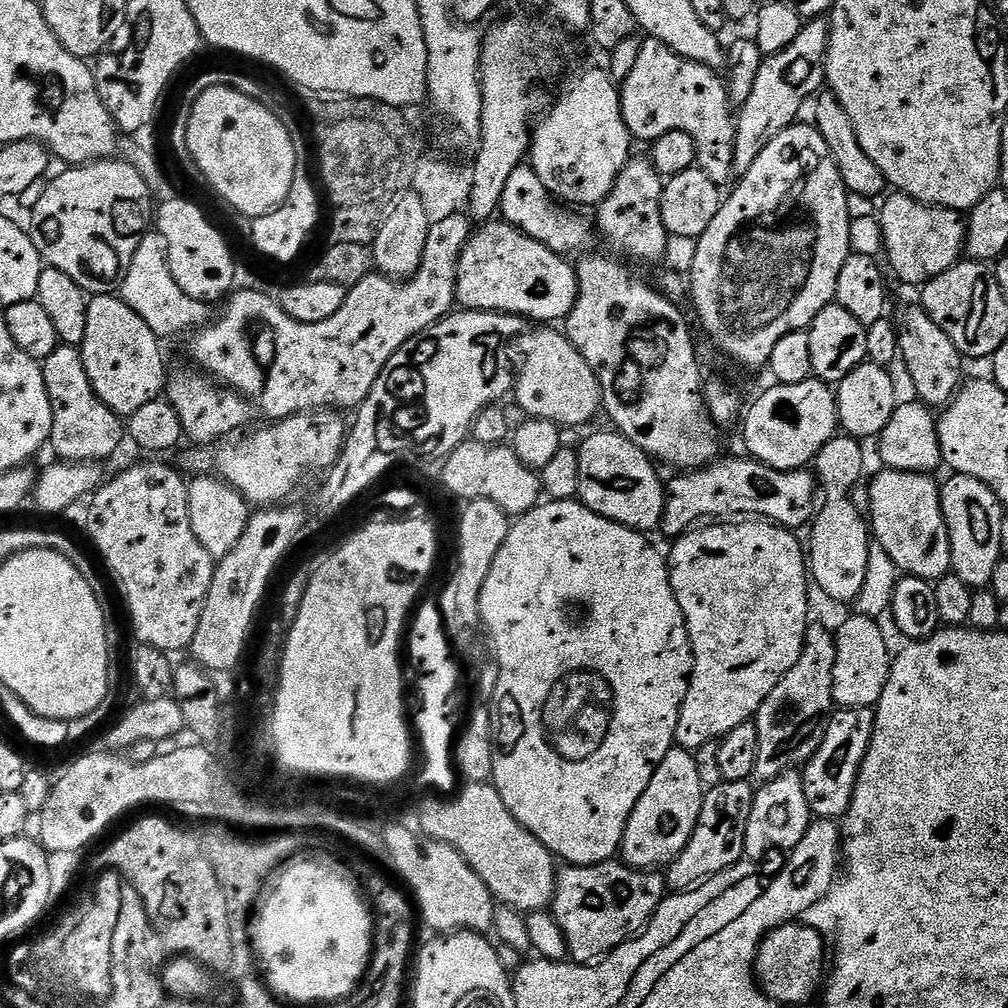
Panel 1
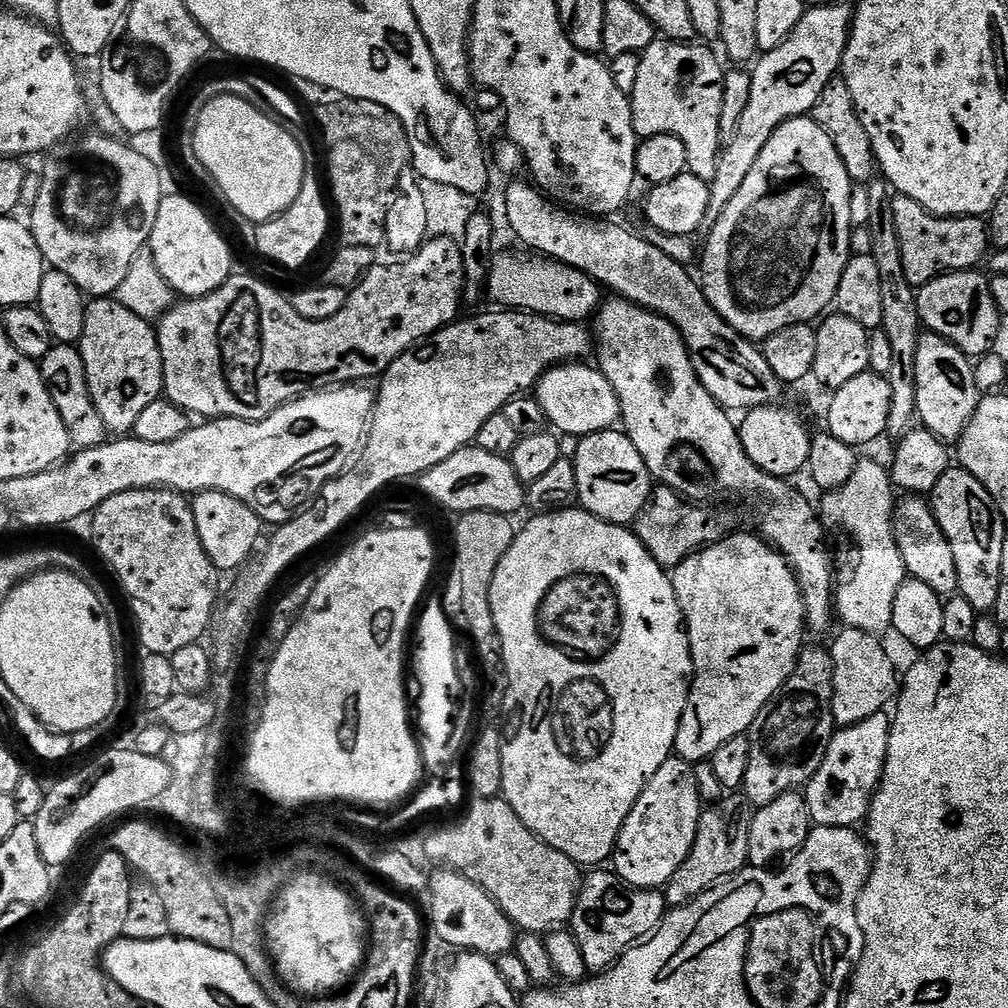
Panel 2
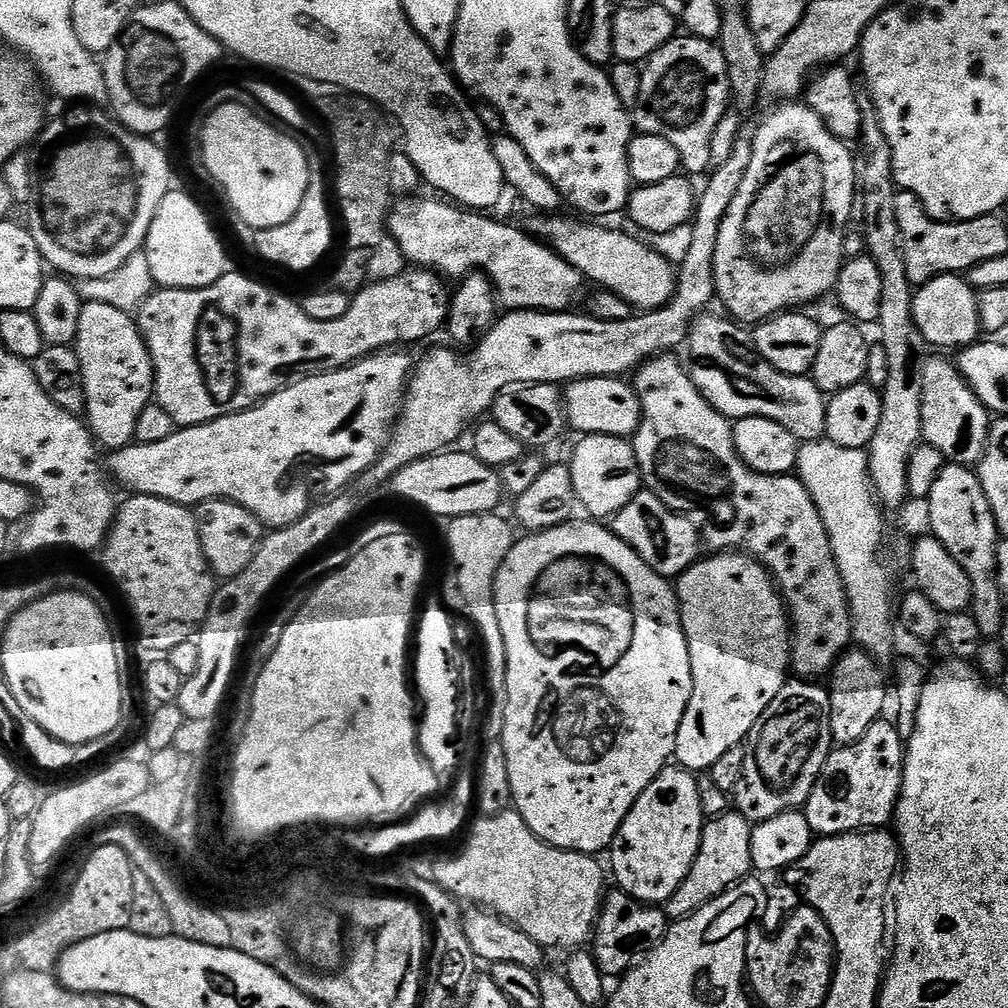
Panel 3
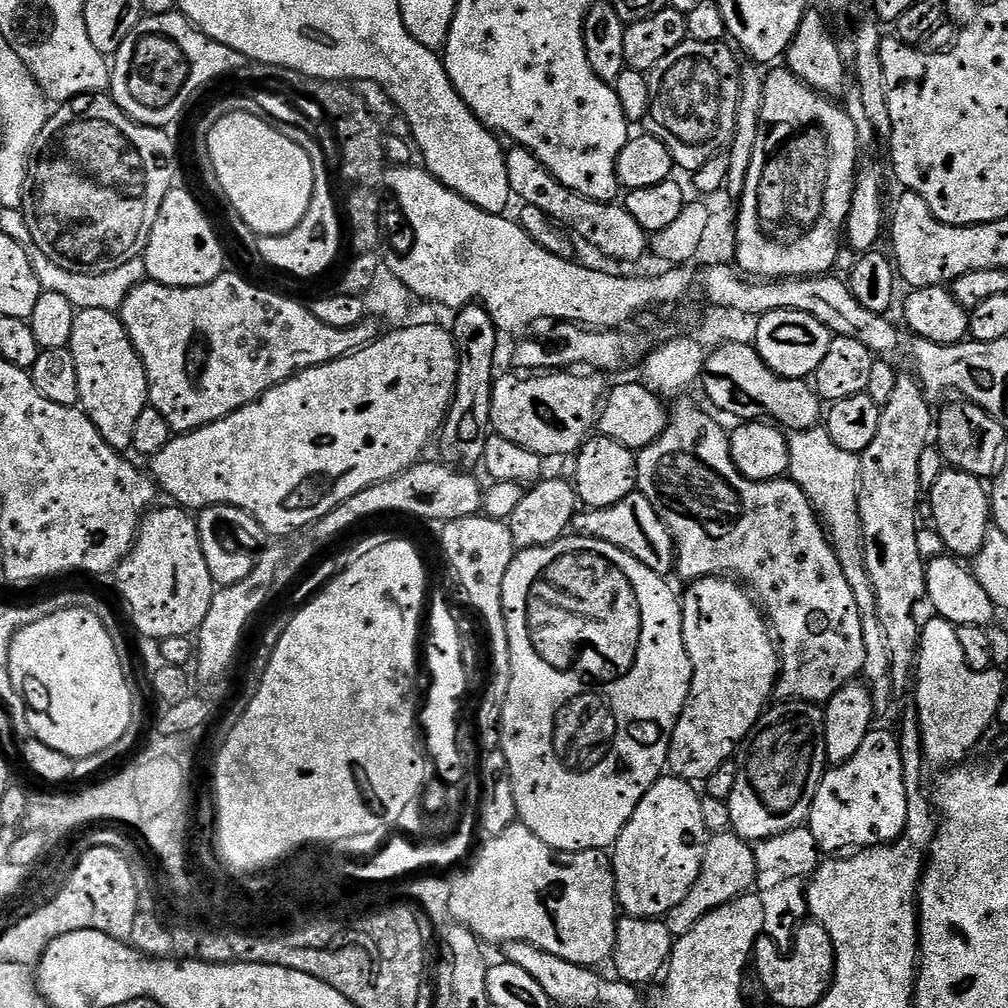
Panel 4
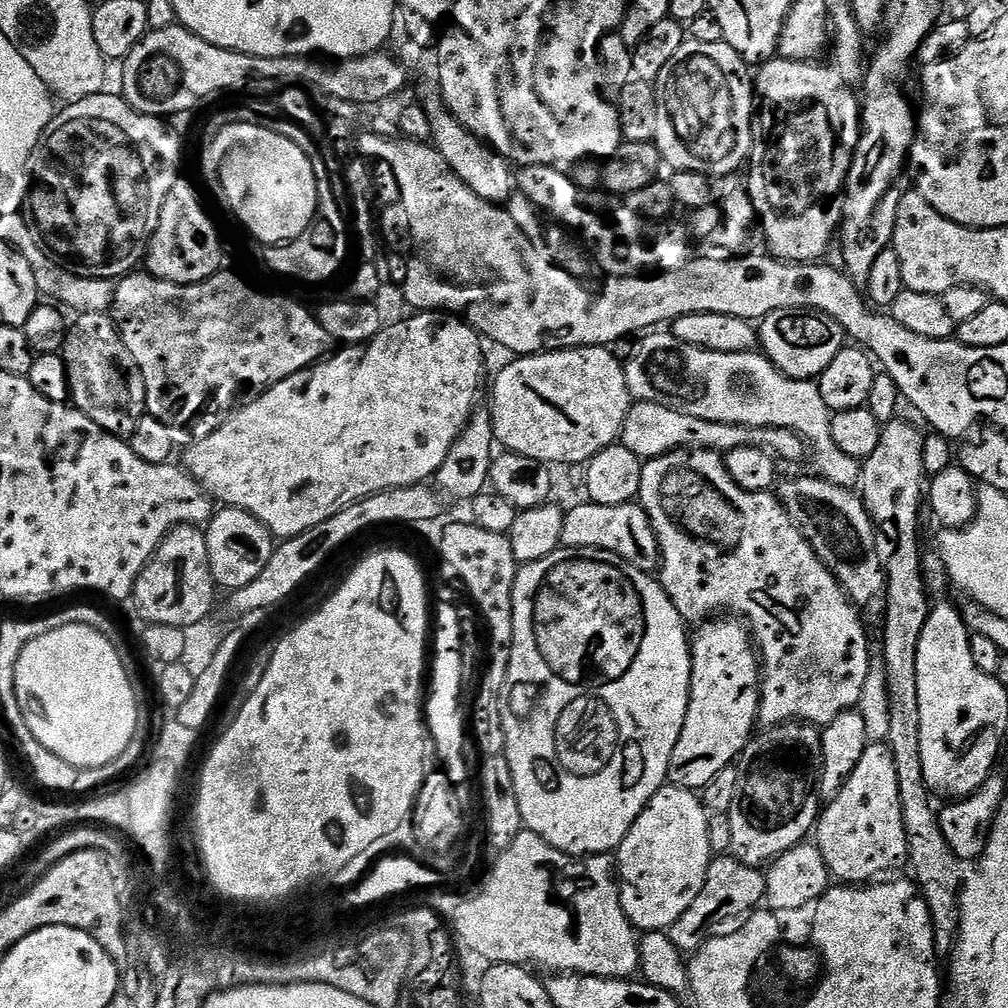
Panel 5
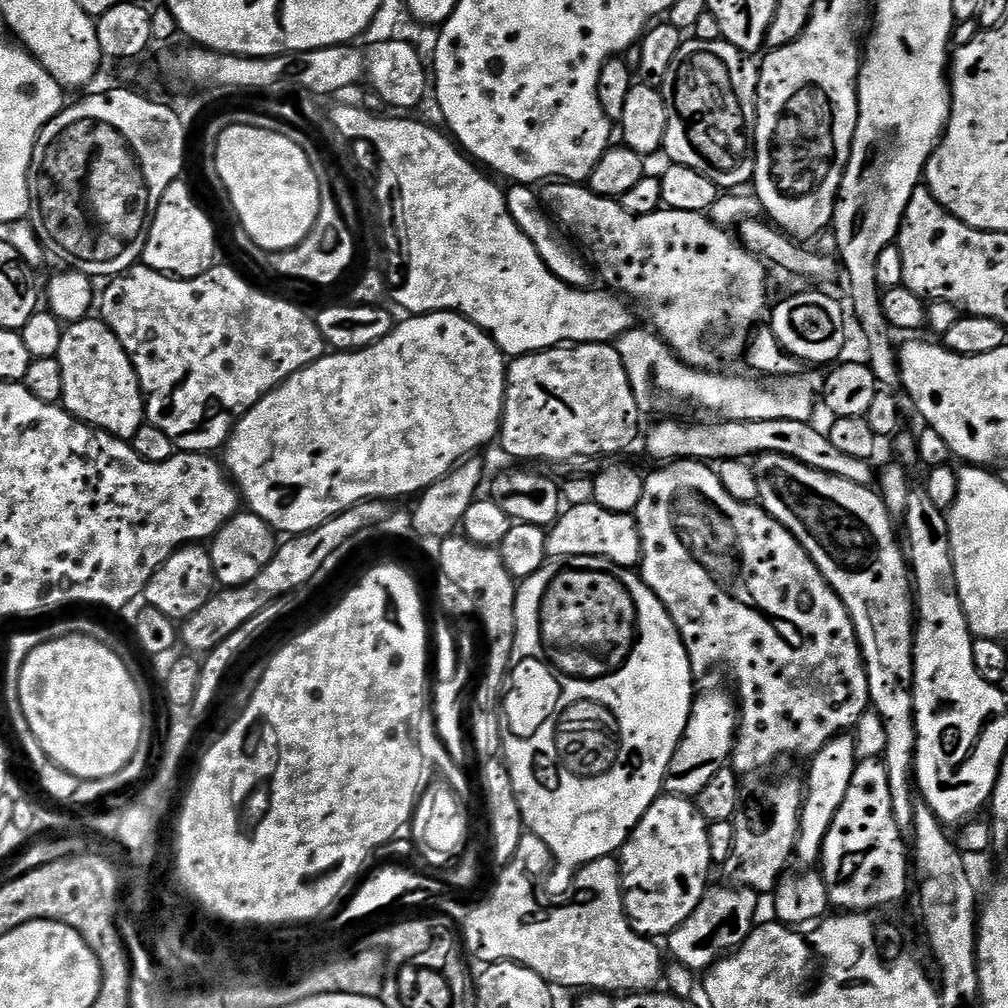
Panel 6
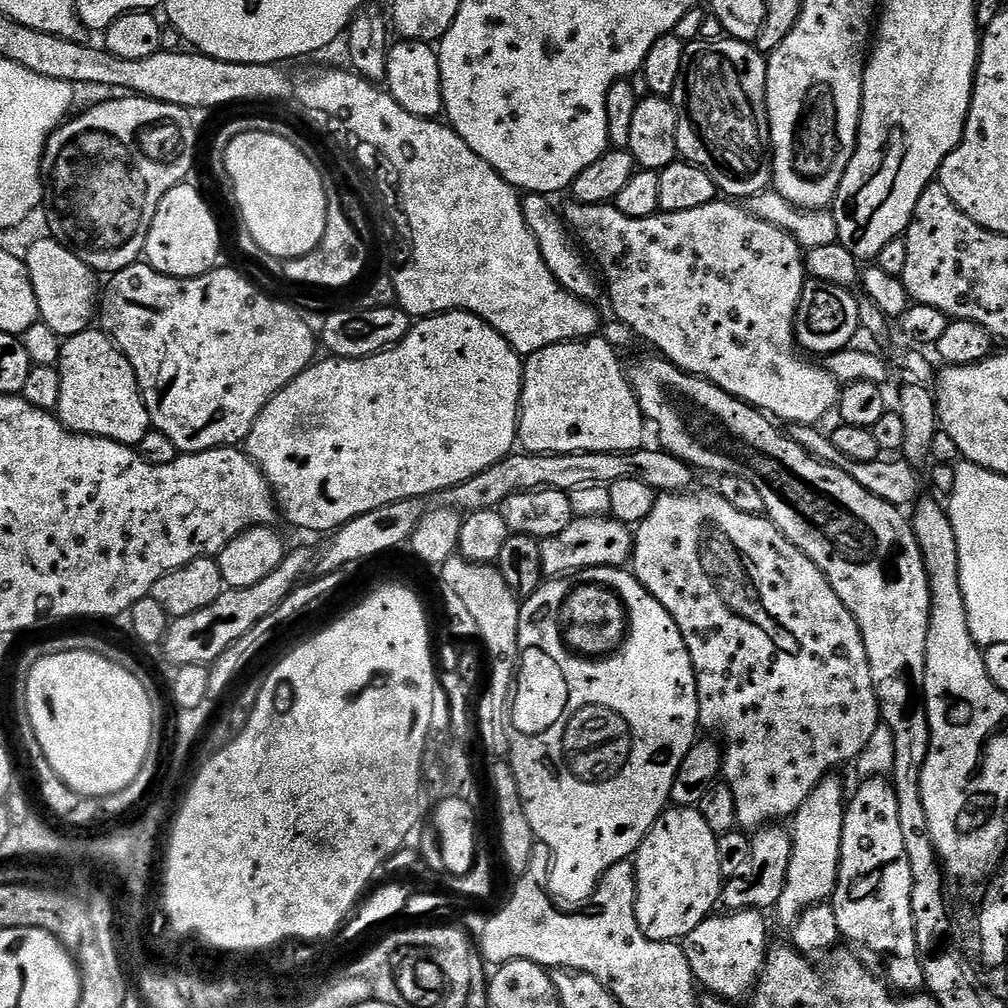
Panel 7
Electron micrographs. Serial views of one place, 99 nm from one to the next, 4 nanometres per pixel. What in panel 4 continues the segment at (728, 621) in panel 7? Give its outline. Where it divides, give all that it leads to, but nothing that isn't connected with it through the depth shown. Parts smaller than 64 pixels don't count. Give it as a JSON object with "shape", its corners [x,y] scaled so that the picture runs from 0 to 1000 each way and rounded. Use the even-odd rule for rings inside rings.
{"shape":[[[683,395],[676,396],[666,402],[661,427],[645,442],[634,445],[631,453],[631,484],[638,492],[645,494],[645,502],[653,506],[653,514],[661,518],[665,530],[671,535],[670,570],[676,571],[679,577],[695,575],[701,571],[716,571],[733,577],[753,598],[756,606],[772,636],[774,644],[774,673],[770,677],[769,689],[775,695],[798,694],[801,698],[821,697],[827,688],[831,688],[840,679],[846,678],[856,668],[859,657],[859,637],[855,633],[855,613],[851,597],[847,597],[847,585],[843,585],[843,577],[839,577],[839,569],[835,569],[835,562],[831,558],[829,548],[825,544],[825,537],[819,531],[819,525],[810,505],[800,494],[800,490],[784,474],[773,476],[745,476],[740,474],[728,462],[728,454],[724,450],[723,430],[702,409],[689,405]]]}

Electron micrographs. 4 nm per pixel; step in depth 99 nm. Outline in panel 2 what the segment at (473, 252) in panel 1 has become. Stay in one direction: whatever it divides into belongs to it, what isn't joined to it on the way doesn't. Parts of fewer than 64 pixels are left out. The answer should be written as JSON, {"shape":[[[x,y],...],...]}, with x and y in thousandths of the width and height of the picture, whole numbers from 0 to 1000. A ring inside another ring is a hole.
{"shape":[[[521,252],[522,254],[496,254],[487,259],[482,270],[482,290],[493,298],[493,303],[504,308],[519,308],[533,313],[542,313],[549,317],[562,317],[564,319],[579,319],[594,309],[599,292],[595,282],[588,276],[575,270],[573,267],[556,261],[553,258],[543,257],[535,252]]]}

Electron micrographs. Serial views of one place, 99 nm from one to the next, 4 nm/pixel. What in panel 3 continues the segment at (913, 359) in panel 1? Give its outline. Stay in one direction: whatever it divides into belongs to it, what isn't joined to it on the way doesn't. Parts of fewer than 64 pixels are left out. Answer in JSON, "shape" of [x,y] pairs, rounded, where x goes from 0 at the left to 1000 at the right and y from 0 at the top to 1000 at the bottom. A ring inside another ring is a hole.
{"shape":[[[922,354],[916,365],[915,435],[935,447],[938,457],[956,463],[969,461],[980,441],[984,415],[956,377],[951,364],[937,355]]]}

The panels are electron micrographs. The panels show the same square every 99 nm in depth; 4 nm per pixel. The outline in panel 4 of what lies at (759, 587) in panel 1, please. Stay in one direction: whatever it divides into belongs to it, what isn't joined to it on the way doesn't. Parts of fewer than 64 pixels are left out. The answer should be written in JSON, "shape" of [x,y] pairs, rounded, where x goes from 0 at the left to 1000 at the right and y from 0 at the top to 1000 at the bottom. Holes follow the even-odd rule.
{"shape":[[[701,571],[686,576],[677,587],[677,633],[687,658],[687,683],[677,708],[667,725],[662,765],[684,776],[701,775],[712,760],[731,749],[732,740],[741,734],[746,721],[758,709],[774,673],[774,644],[751,596],[731,576],[716,571]]]}

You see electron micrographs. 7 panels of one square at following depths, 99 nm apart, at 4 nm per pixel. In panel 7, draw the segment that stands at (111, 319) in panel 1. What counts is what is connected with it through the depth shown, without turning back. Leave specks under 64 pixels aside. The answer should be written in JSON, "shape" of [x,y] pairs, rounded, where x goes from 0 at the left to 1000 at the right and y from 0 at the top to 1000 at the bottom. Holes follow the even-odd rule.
{"shape":[[[88,327],[66,334],[60,342],[58,364],[62,375],[62,395],[58,399],[56,409],[58,416],[70,429],[78,429],[80,433],[100,433],[128,442],[139,441],[141,435],[145,435],[145,431],[151,425],[151,416],[143,402],[137,375],[133,371],[133,363],[129,363],[121,347],[111,338],[106,329]]]}

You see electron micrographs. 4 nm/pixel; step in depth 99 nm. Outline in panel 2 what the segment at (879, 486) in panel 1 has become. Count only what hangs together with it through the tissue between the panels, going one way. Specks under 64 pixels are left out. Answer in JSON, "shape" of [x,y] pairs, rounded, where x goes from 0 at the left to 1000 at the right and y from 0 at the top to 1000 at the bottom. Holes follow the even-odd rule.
{"shape":[[[908,490],[894,495],[885,513],[885,525],[901,571],[923,581],[934,593],[949,590],[950,562],[946,562],[946,546],[942,546],[942,538],[938,538],[938,530],[935,530],[922,497]]]}

